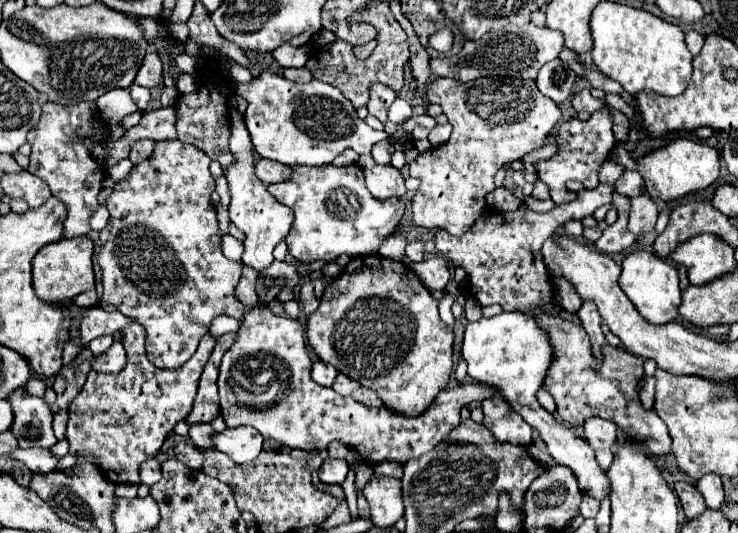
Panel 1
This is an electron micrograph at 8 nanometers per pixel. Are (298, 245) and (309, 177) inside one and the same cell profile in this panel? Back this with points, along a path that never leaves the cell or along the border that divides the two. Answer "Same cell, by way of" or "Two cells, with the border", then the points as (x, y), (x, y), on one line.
Same cell, by way of (312, 211)

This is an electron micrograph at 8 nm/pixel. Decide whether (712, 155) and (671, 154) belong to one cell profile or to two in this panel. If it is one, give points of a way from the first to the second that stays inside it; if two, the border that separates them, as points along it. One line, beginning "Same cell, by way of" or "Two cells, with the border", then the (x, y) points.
Same cell, by way of (694, 163), (680, 159)

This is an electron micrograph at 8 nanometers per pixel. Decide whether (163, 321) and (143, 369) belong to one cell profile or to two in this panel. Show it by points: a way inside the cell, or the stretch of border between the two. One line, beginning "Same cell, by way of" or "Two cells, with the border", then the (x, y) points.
Two cells, with the border (134, 321), (139, 322), (139, 324), (145, 327), (147, 358), (159, 368), (175, 369), (183, 366), (195, 354), (201, 338), (209, 331)

